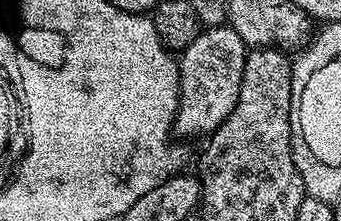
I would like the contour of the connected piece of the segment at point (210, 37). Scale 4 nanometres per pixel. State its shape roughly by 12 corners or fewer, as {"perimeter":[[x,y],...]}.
{"perimeter":[[228,24],[179,57],[176,136],[231,115],[247,46]]}

